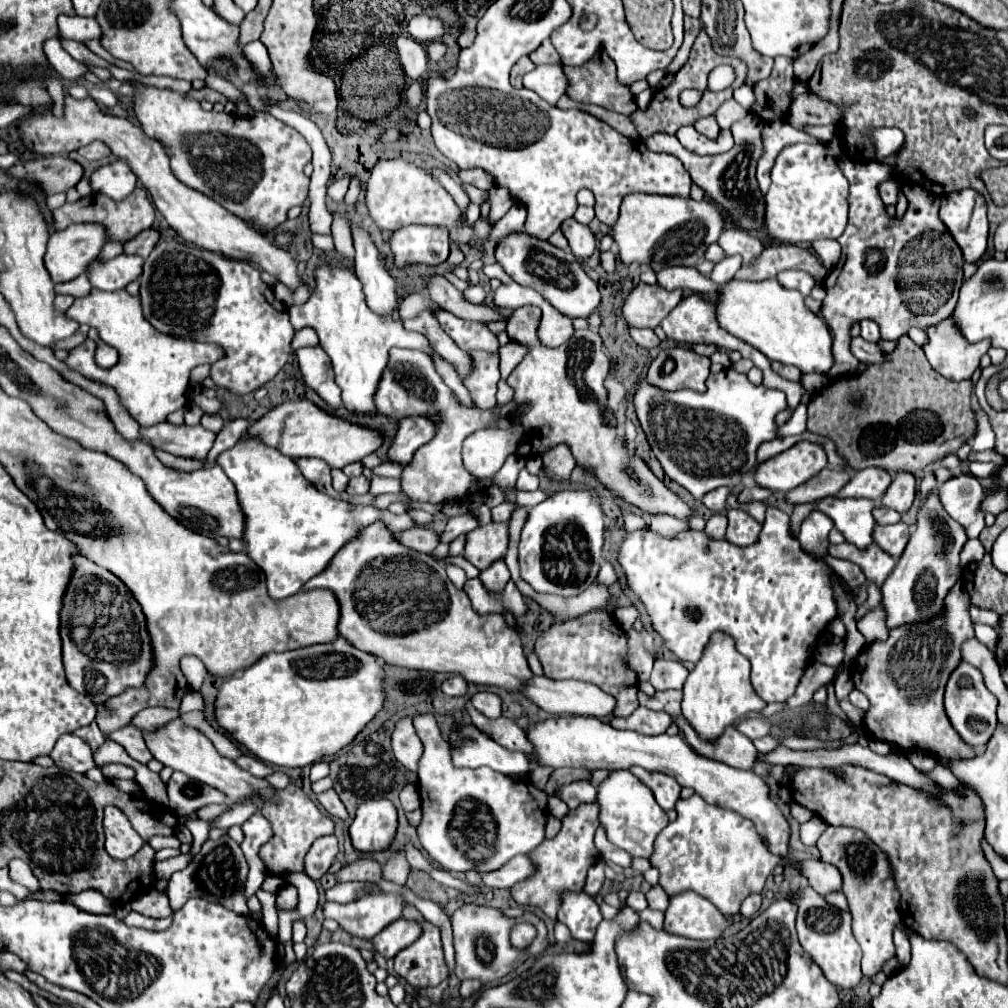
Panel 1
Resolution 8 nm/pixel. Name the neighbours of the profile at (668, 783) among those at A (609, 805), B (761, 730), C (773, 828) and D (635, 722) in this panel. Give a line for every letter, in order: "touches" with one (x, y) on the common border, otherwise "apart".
A: touches (649, 789)
B: apart
C: touches (658, 771)
D: apart

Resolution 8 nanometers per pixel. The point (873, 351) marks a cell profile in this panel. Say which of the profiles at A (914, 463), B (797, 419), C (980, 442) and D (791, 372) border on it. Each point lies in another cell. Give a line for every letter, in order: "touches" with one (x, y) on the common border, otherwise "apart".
A: touches (880, 363)
B: apart
C: apart
D: apart

